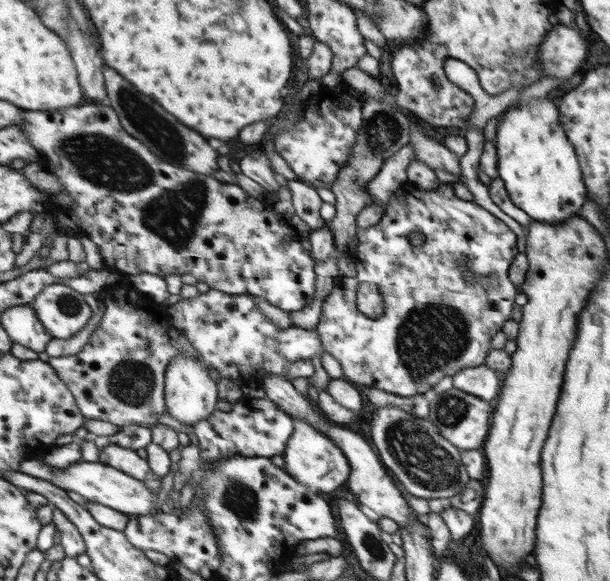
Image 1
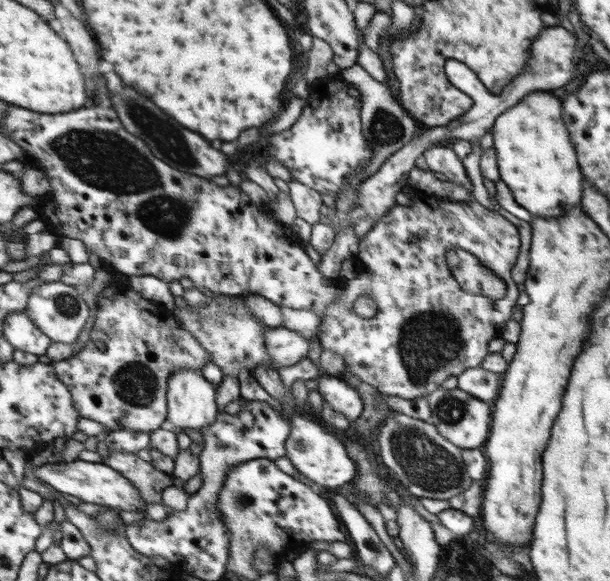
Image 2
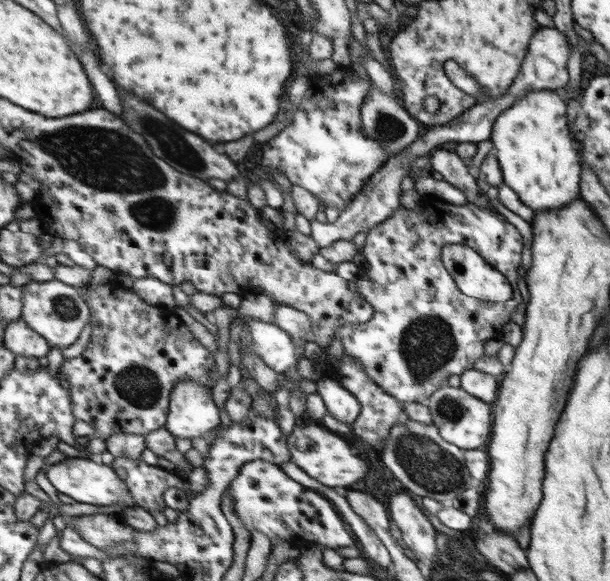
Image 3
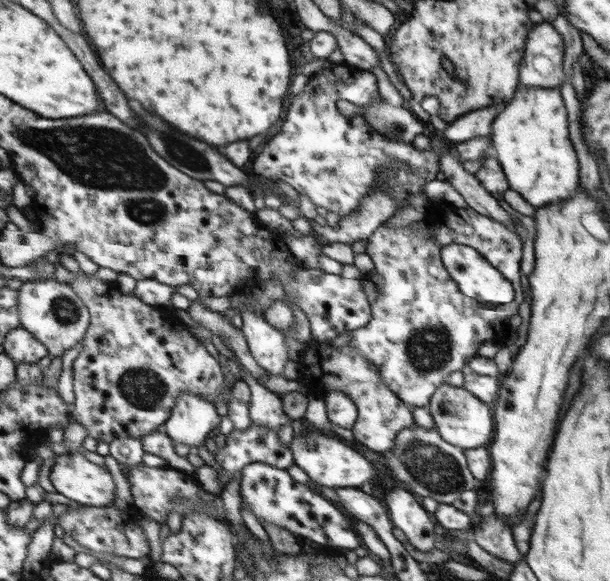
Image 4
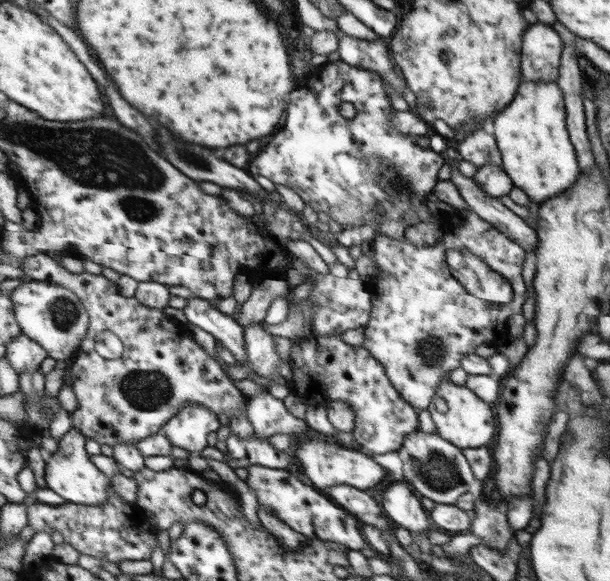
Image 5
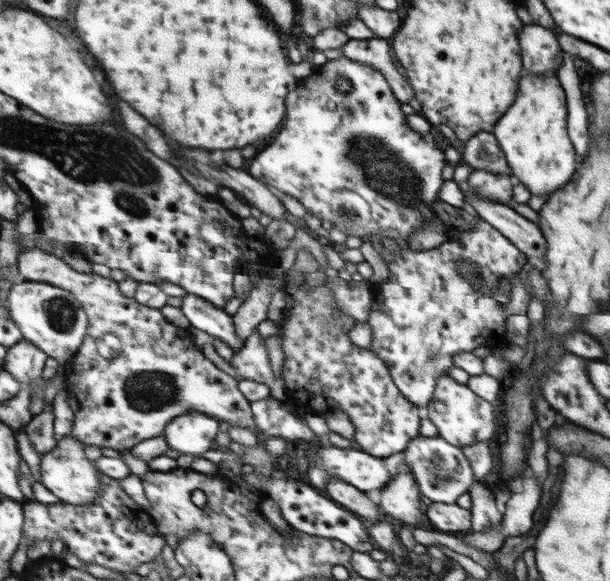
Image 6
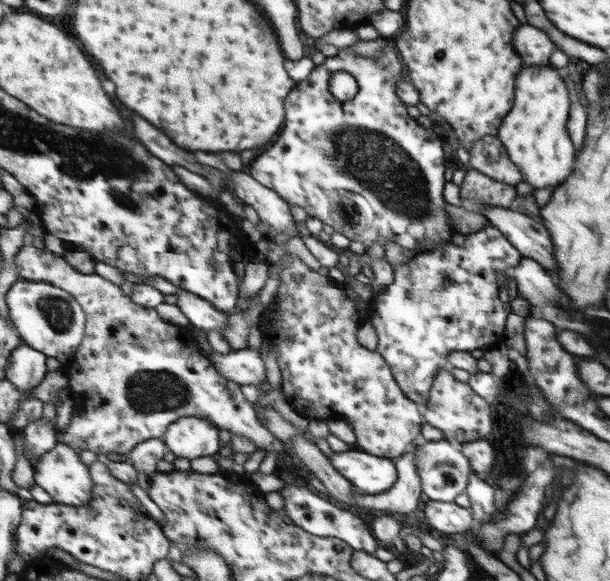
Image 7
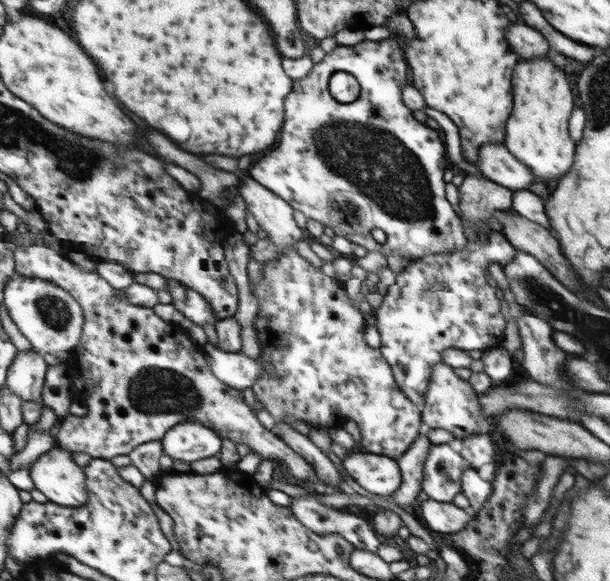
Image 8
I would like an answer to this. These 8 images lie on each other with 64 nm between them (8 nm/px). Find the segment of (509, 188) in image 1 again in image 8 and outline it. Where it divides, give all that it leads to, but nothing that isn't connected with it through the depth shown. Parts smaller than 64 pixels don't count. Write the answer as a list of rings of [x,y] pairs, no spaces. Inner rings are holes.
[[[539,58],[539,60],[525,60],[515,66],[515,110],[511,110],[511,122],[506,122],[503,130],[503,146],[509,154],[527,168],[533,174],[534,182],[546,183],[549,179],[559,180],[563,174],[570,171],[574,164],[573,152],[574,140],[567,136],[567,118],[573,108],[573,96],[571,90],[563,78],[563,72],[551,62],[551,58]]]

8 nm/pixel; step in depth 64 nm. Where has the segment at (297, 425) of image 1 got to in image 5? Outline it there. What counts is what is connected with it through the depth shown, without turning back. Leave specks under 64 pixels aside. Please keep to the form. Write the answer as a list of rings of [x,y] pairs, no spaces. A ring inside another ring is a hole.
[[[307,440],[307,442],[299,443],[299,447],[292,453],[297,458],[297,462],[301,463],[303,473],[309,482],[317,489],[344,484],[364,491],[365,488],[375,486],[377,480],[381,482],[381,478],[383,478],[383,468],[380,465],[377,466],[365,454],[355,452],[355,446],[345,450],[345,448],[341,448],[341,445],[337,446],[337,444],[329,444],[329,442],[321,442],[321,440]]]

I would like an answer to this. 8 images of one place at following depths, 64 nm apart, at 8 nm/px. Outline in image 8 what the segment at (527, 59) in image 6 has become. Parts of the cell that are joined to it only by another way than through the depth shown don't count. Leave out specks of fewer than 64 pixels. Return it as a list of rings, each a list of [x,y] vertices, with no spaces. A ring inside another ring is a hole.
[[[523,24],[507,26],[507,42],[511,42],[511,50],[515,46],[515,54],[521,54],[521,58],[541,58],[549,52],[543,36]]]

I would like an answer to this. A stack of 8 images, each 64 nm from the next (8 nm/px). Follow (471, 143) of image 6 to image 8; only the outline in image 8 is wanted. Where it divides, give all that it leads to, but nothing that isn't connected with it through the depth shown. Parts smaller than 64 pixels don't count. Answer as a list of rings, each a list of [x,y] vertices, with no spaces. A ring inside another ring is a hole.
[[[485,143],[478,150],[475,168],[487,181],[517,191],[534,183],[533,174],[499,143]]]

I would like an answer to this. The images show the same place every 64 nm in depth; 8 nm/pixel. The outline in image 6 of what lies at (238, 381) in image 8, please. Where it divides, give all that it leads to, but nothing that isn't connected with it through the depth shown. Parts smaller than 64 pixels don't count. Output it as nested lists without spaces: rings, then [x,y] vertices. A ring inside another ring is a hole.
[[[256,330],[246,338],[238,351],[233,352],[229,363],[242,381],[250,380],[266,385],[269,396],[277,401],[284,402],[287,399],[283,377],[273,376],[263,347],[263,338]]]

